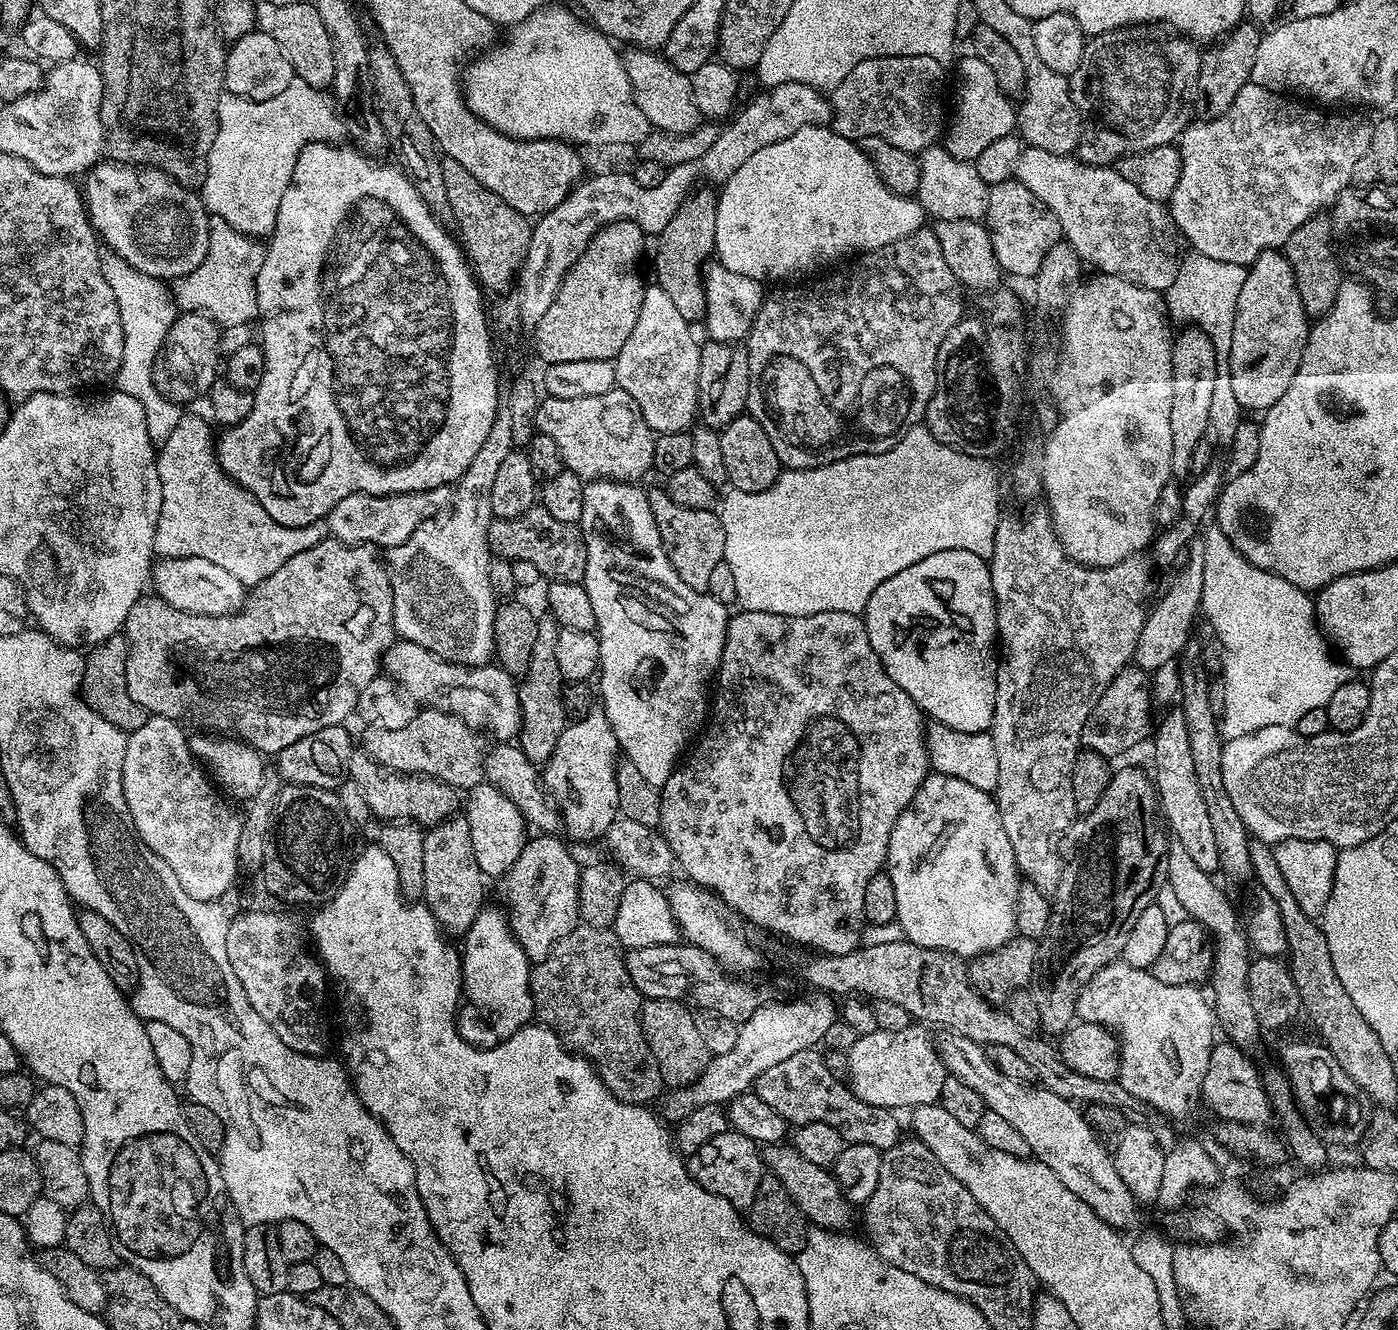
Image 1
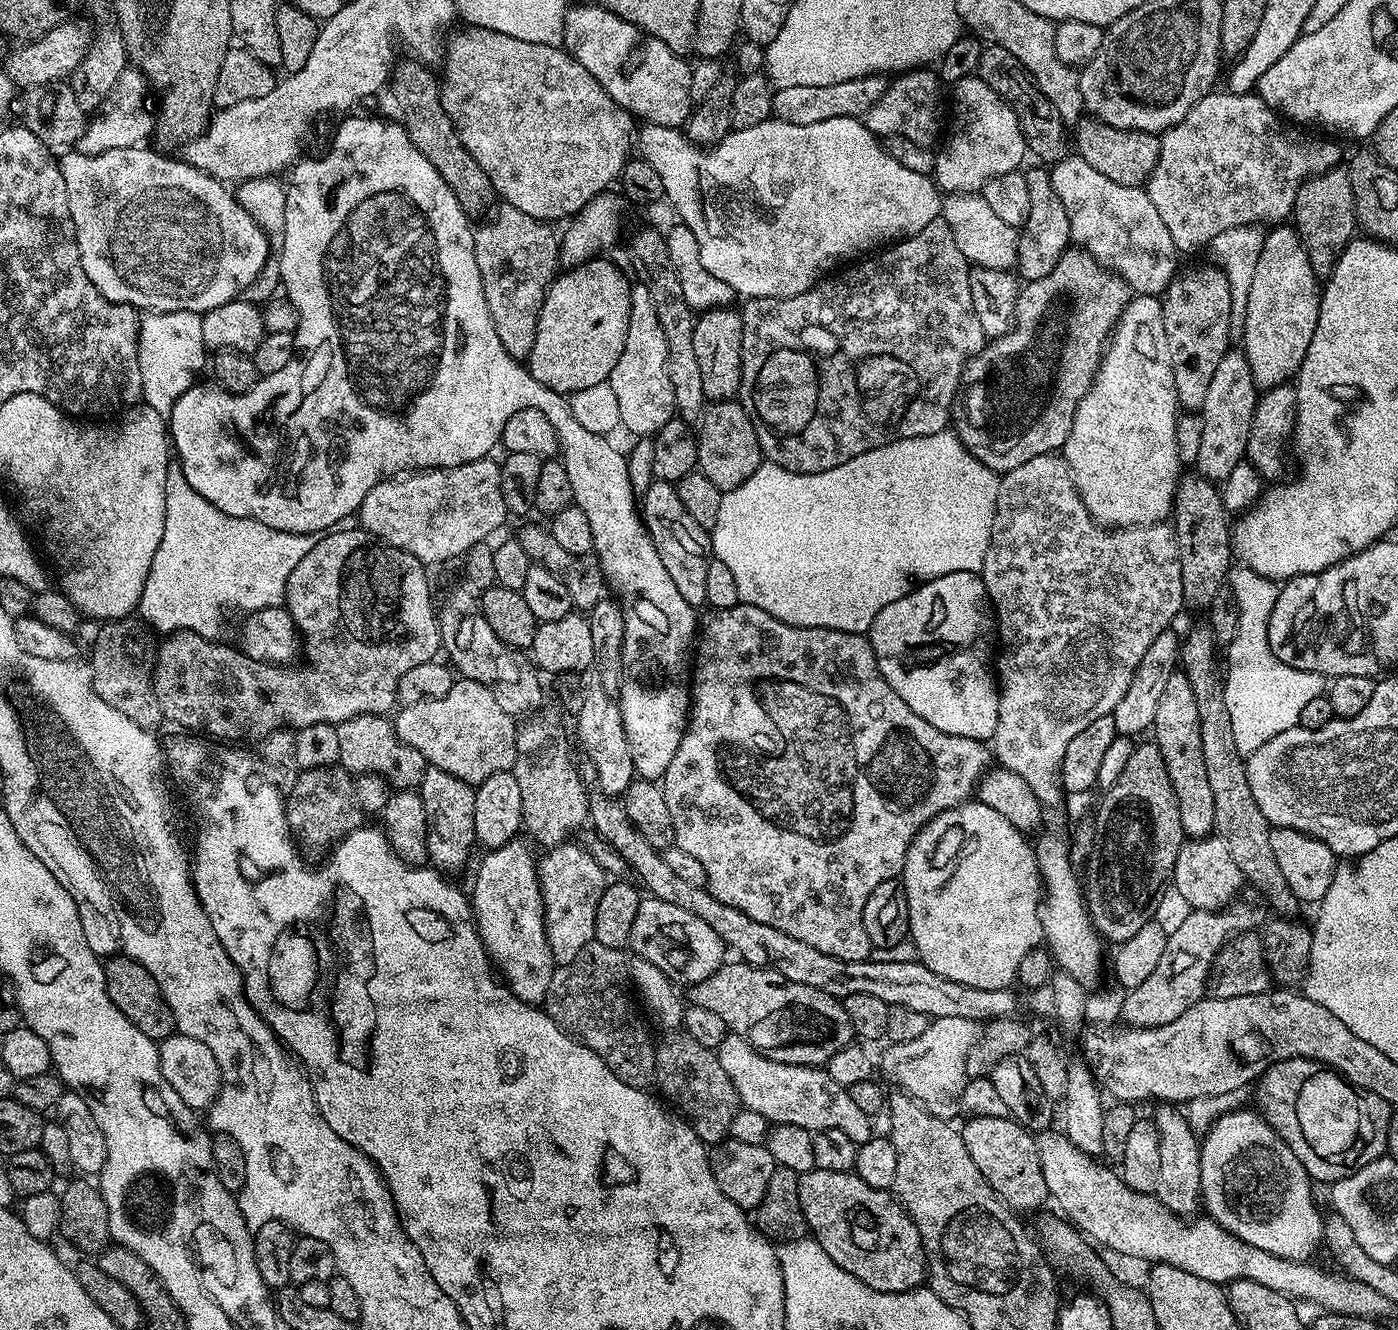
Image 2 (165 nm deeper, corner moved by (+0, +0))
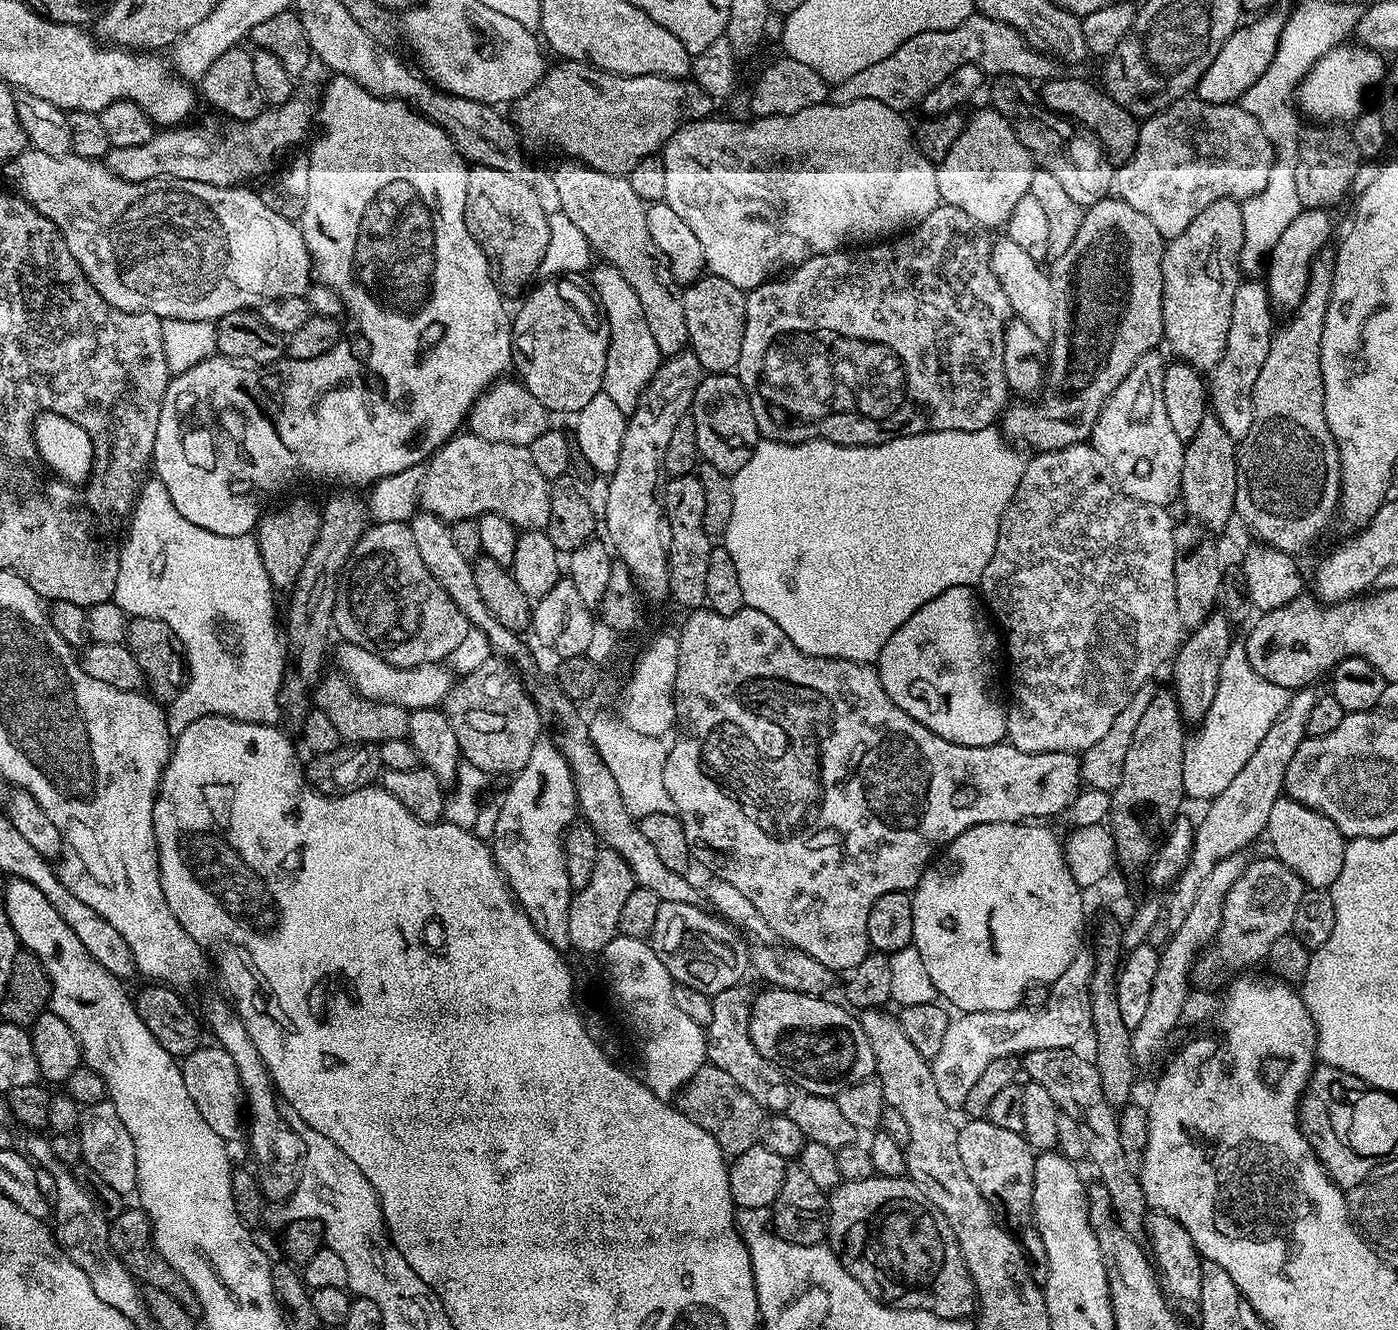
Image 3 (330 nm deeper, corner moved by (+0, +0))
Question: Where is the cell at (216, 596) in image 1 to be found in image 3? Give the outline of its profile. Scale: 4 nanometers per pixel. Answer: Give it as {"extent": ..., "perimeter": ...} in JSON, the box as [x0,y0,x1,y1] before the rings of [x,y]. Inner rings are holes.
{"extent":[336,642,454,708],"perimeter":[[[347,642],[337,643],[336,664],[339,675],[352,681],[357,696],[368,700],[381,700],[399,708],[435,708],[443,705],[454,685],[454,676],[443,663],[423,664],[417,668],[399,668],[374,654],[370,650],[362,650],[362,646],[354,646]]]}

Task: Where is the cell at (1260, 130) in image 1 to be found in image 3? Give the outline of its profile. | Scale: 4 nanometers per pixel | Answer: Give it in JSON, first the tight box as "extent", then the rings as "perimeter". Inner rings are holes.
{"extent":[1114,98,1276,238],"perimeter":[[[1183,98],[1141,123],[1134,154],[1115,169],[1114,192],[1119,199],[1134,206],[1134,210],[1146,214],[1163,236],[1171,238],[1182,234],[1182,230],[1186,230],[1210,202],[1243,202],[1261,192],[1275,163],[1276,153],[1262,126],[1258,126],[1258,118],[1251,116],[1239,103],[1211,104],[1205,100]]]}

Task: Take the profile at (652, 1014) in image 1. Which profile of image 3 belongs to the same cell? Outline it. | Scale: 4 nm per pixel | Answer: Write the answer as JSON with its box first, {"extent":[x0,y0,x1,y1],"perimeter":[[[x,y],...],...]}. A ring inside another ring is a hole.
{"extent":[678,1062,766,1157],"perimeter":[[[705,1062],[701,1068],[686,1082],[686,1086],[678,1094],[678,1107],[690,1118],[690,1122],[698,1122],[714,1142],[729,1157],[750,1150],[760,1139],[760,1127],[766,1115],[765,1109],[751,1092],[742,1090],[726,1070]]]}

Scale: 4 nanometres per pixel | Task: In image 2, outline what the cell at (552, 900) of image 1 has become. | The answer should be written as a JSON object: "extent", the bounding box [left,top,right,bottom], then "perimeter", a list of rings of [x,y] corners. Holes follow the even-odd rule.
{"extent":[536,842,606,965],"perimeter":[[[565,842],[547,849],[539,857],[536,869],[540,879],[540,893],[544,899],[544,925],[546,938],[550,942],[550,950],[557,965],[568,964],[582,951],[587,944],[596,939],[594,934],[594,918],[598,915],[598,901],[604,893],[606,873],[598,862],[594,862],[591,852],[580,842]]]}

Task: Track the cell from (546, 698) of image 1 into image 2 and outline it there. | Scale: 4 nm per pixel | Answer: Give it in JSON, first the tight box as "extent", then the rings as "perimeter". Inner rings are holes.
{"extent":[512,724,590,850],"perimeter":[[[536,724],[533,728],[521,727],[516,734],[516,764],[512,769],[522,792],[523,827],[547,850],[559,844],[571,841],[580,826],[588,820],[588,797],[590,788],[584,785],[572,756],[560,745],[560,736],[551,732],[544,724]]]}

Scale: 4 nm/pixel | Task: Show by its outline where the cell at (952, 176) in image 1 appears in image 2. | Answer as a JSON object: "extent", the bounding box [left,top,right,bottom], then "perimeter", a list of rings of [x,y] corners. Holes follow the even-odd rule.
{"extent":[942,192,1020,270],"perimeter":[[[958,192],[949,195],[942,204],[942,219],[954,230],[958,250],[967,258],[969,265],[997,270],[1012,270],[1017,267],[1020,242],[1017,229],[1006,226],[998,214],[986,202],[983,194]]]}

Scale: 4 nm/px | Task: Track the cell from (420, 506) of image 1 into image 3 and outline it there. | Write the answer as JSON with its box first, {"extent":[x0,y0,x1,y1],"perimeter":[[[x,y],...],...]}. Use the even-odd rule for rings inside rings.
{"extent":[418,434,550,530],"perimeter":[[[457,434],[427,461],[420,482],[418,504],[423,511],[432,512],[445,522],[476,520],[489,512],[502,514],[502,518],[520,530],[544,530],[550,522],[550,481],[544,477],[542,470],[538,470],[538,466],[534,466],[534,458],[530,458],[525,445],[490,442],[471,434]]]}

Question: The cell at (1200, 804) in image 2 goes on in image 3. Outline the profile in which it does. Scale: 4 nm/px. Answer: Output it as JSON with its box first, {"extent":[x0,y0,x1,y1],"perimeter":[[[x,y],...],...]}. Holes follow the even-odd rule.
{"extent":[1170,610,1234,722],"perimeter":[[[1217,610],[1208,615],[1198,627],[1191,629],[1176,649],[1176,654],[1170,661],[1170,688],[1176,693],[1180,717],[1186,722],[1199,722],[1203,720],[1206,710],[1210,710],[1210,702],[1214,702],[1214,694],[1218,690],[1218,674],[1222,670],[1222,662],[1226,658],[1228,647],[1234,642],[1232,632],[1234,625],[1223,611]]]}

